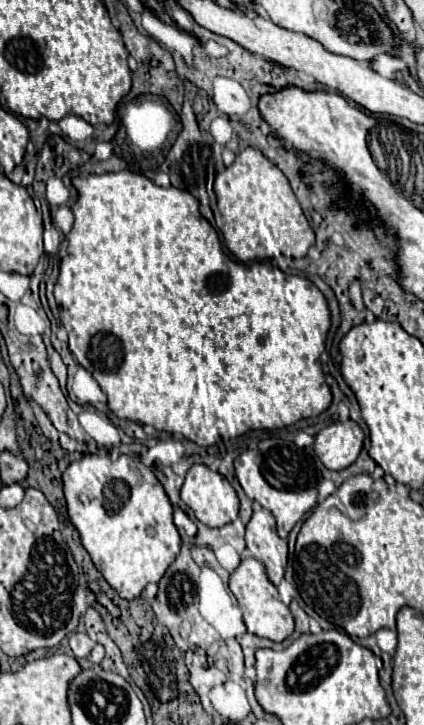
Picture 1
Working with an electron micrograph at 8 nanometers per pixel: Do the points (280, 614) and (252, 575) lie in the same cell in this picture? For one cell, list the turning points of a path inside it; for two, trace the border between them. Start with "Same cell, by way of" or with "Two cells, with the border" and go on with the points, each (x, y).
Same cell, by way of (260, 601)

